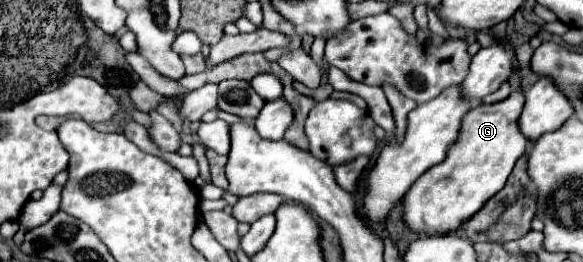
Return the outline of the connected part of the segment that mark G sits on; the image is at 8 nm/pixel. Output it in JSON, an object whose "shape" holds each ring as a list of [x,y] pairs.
{"shape":[[[519,90],[519,92],[511,92],[509,98],[497,102],[497,104],[489,104],[489,106],[481,104],[467,112],[467,116],[463,118],[459,140],[449,148],[447,158],[441,164],[429,168],[425,174],[421,174],[421,178],[409,188],[409,194],[405,194],[405,198],[403,198],[403,202],[405,202],[403,220],[409,224],[411,230],[425,232],[425,234],[455,232],[465,220],[469,220],[477,210],[481,210],[481,206],[491,196],[495,196],[505,186],[515,162],[533,144],[533,140],[525,138],[521,134],[521,130],[517,128],[517,118],[521,116],[523,104],[525,104],[525,92]]]}

